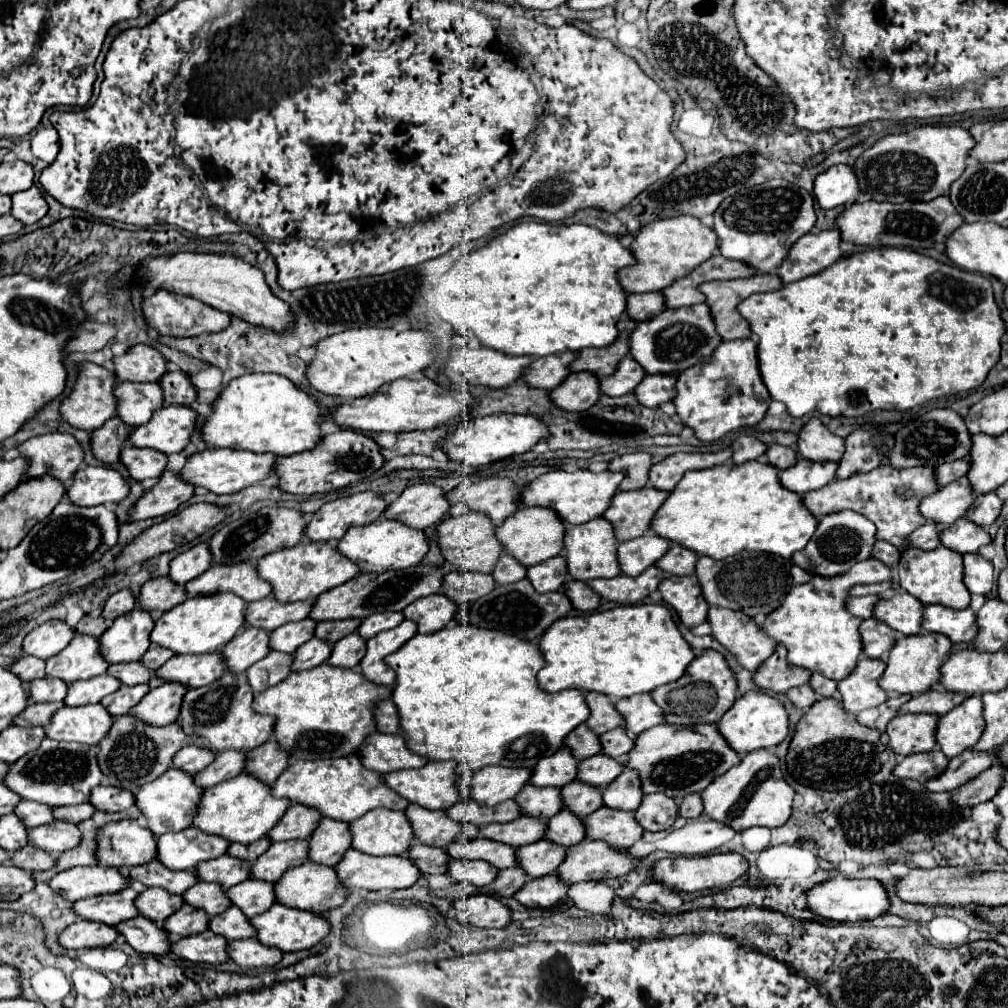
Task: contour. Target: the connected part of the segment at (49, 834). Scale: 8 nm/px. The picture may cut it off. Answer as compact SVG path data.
M52 822L38 828L30 828L28 832L28 840L36 848L42 848L54 856L76 848L80 844L80 838L82 834L78 826L70 822Z

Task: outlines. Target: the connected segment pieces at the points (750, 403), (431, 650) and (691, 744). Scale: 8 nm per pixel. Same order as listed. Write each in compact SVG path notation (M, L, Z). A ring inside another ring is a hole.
M750 338L722 342L712 358L704 358L698 366L678 374L676 398L672 402L680 422L692 428L700 442L714 442L734 428L758 424L768 410L770 394L758 372L756 342Z
M453 624L444 630L432 632L432 634L416 634L414 638L410 638L400 650L396 650L394 654L390 654L388 658L384 658L386 664L396 672L396 686L392 690L392 700L398 708L400 714L400 726L402 732L406 734L406 742L408 748L420 756L426 756L430 760L458 760L460 762L460 772L462 774L472 774L484 766L490 764L498 764L498 766L510 766L510 768L534 768L536 762L540 758L546 758L550 754L554 754L556 750L562 748L564 744L564 734L570 734L578 724L586 722L588 718L588 704L584 702L584 692L576 690L576 688L568 688L568 690L560 690L556 694L548 694L544 690L540 690L536 674L544 668L546 660L544 654L538 646L524 642L522 638L516 638L516 634L504 634L500 630L484 630L484 628L476 628L476 626L464 626L464 624Z
M660 724L636 738L636 744L624 762L640 774L644 794L662 792L672 798L684 798L686 794L702 792L720 774L736 766L740 756L728 746L714 724L700 724L694 728Z

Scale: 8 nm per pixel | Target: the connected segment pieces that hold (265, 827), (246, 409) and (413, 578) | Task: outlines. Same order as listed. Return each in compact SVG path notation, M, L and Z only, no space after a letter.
M238 774L236 778L224 780L208 790L204 790L200 798L198 812L194 816L194 826L208 832L208 834L218 834L230 842L242 842L250 844L256 842L258 838L266 836L276 822L284 816L284 810L288 810L288 804L284 798L272 798L270 794L272 786L264 786L264 782L256 782L250 774Z
M244 374L234 378L212 402L212 412L200 434L210 448L290 456L318 444L322 438L318 420L320 408L314 398L298 390L288 378L278 374Z
M416 564L408 570L390 570L388 574L360 574L356 580L348 580L324 594L318 596L310 618L320 620L344 620L344 618L366 618L376 612L386 610L404 610L420 596L438 594L444 582L444 570L434 564Z

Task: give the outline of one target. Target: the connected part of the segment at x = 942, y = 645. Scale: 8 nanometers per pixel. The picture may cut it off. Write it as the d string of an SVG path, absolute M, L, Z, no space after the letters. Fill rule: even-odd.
M926 632L926 634L898 638L894 648L890 650L888 668L880 678L880 686L886 692L898 692L898 694L910 694L910 696L918 696L930 690L934 684L940 682L940 664L946 662L950 648L952 648L952 642L948 642L944 634Z

